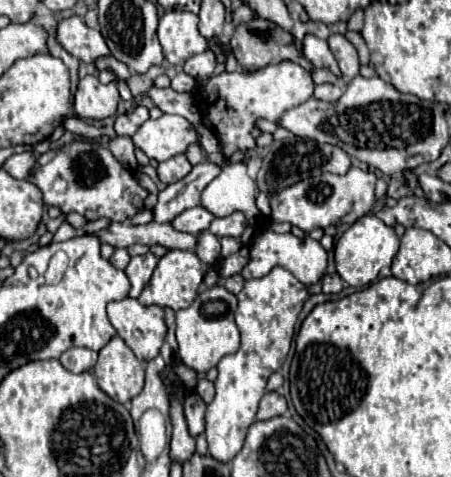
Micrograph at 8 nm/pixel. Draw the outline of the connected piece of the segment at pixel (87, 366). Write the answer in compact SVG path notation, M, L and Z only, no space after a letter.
M70 347L68 351L62 353L60 363L72 373L84 373L84 371L90 371L94 367L96 353L86 349L86 347Z

